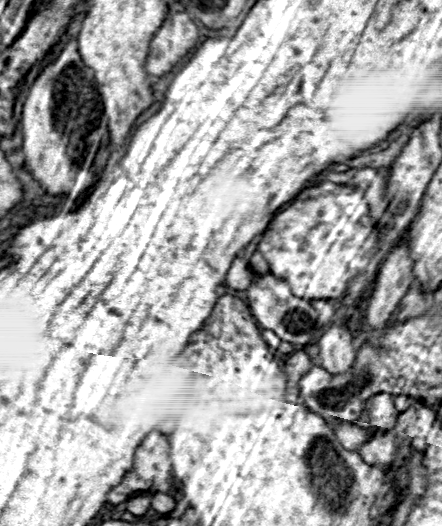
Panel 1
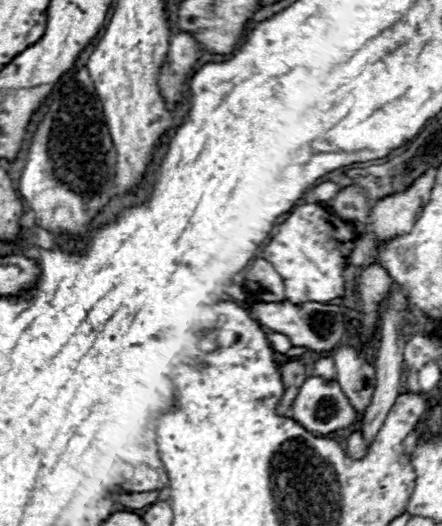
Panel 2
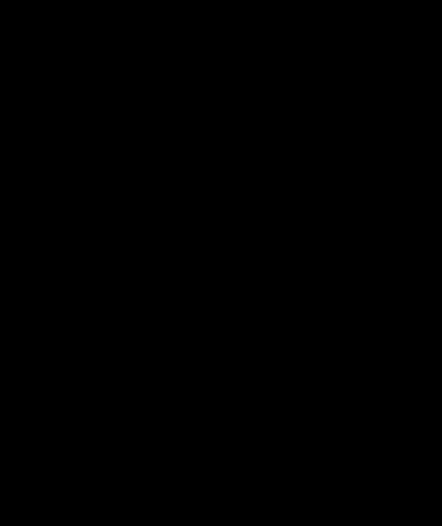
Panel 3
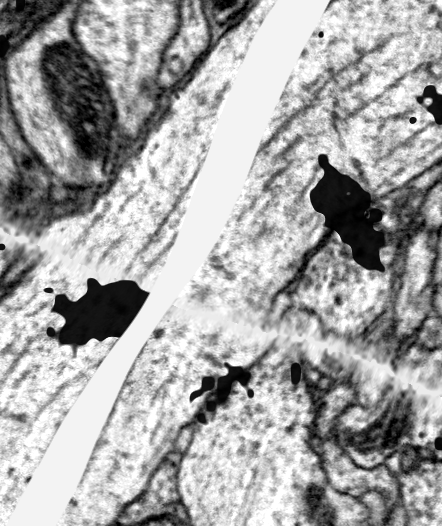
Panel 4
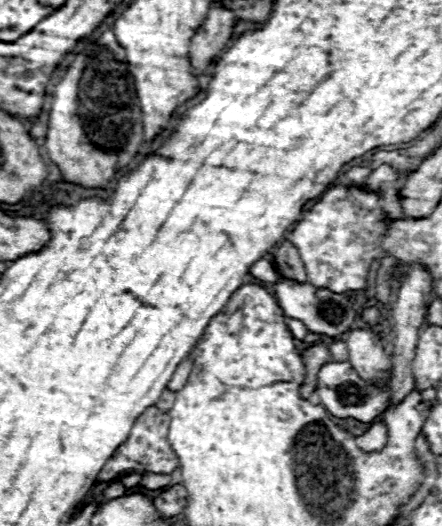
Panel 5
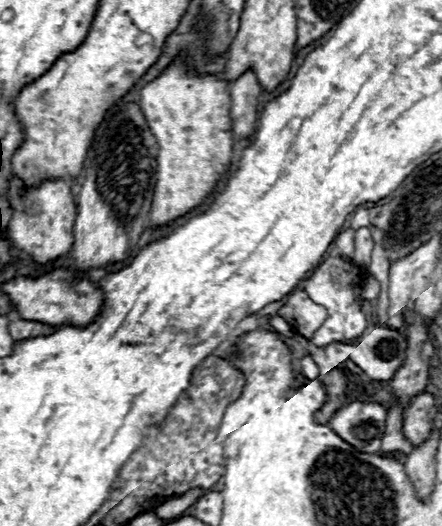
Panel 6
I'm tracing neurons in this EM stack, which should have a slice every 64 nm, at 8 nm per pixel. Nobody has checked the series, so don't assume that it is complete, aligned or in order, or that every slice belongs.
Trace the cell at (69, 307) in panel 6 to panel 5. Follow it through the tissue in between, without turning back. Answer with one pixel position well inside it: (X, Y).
(0, 237)

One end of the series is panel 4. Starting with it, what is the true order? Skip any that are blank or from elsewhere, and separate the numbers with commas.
4, 1, 5, 2, 6

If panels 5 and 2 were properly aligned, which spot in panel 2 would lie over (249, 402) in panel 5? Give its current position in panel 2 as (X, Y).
(229, 421)

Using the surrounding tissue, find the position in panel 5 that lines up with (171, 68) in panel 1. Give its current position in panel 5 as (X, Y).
(206, 57)

